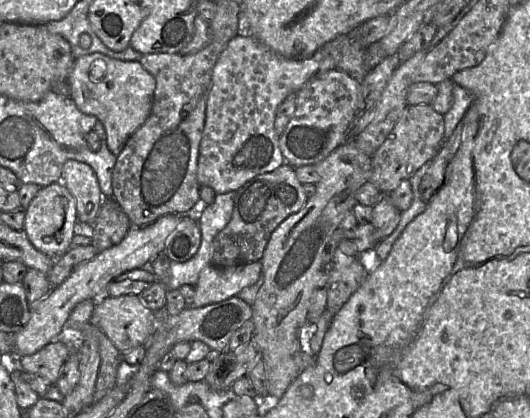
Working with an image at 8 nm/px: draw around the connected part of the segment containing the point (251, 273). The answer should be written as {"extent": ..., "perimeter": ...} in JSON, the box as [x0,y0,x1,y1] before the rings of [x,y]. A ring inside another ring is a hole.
{"extent":[191,261,261,308],"perimeter":[[[261,261],[227,268],[208,264],[199,274],[191,307],[199,308],[236,296],[244,288],[255,284],[261,273]]]}

